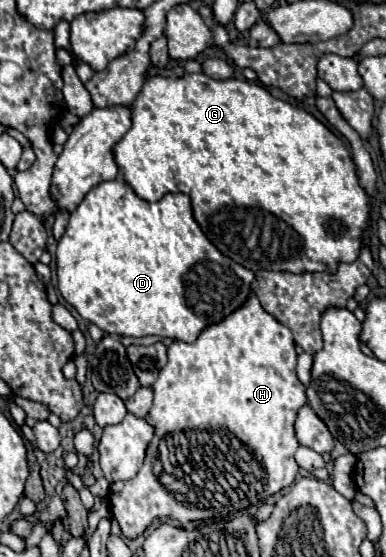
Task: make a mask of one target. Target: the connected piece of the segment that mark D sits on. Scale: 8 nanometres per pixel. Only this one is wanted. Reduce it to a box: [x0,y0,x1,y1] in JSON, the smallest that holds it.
[56,180,254,342]

